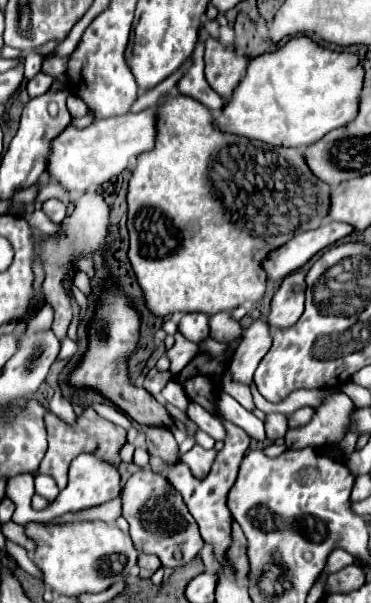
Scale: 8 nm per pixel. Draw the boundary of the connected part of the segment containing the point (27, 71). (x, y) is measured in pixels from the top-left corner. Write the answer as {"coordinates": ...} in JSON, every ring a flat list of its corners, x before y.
{"coordinates":[[30,52,24,62,24,78,30,80,34,74,38,74,40,66,42,66,42,60,44,60,44,56,40,56,40,53]]}

